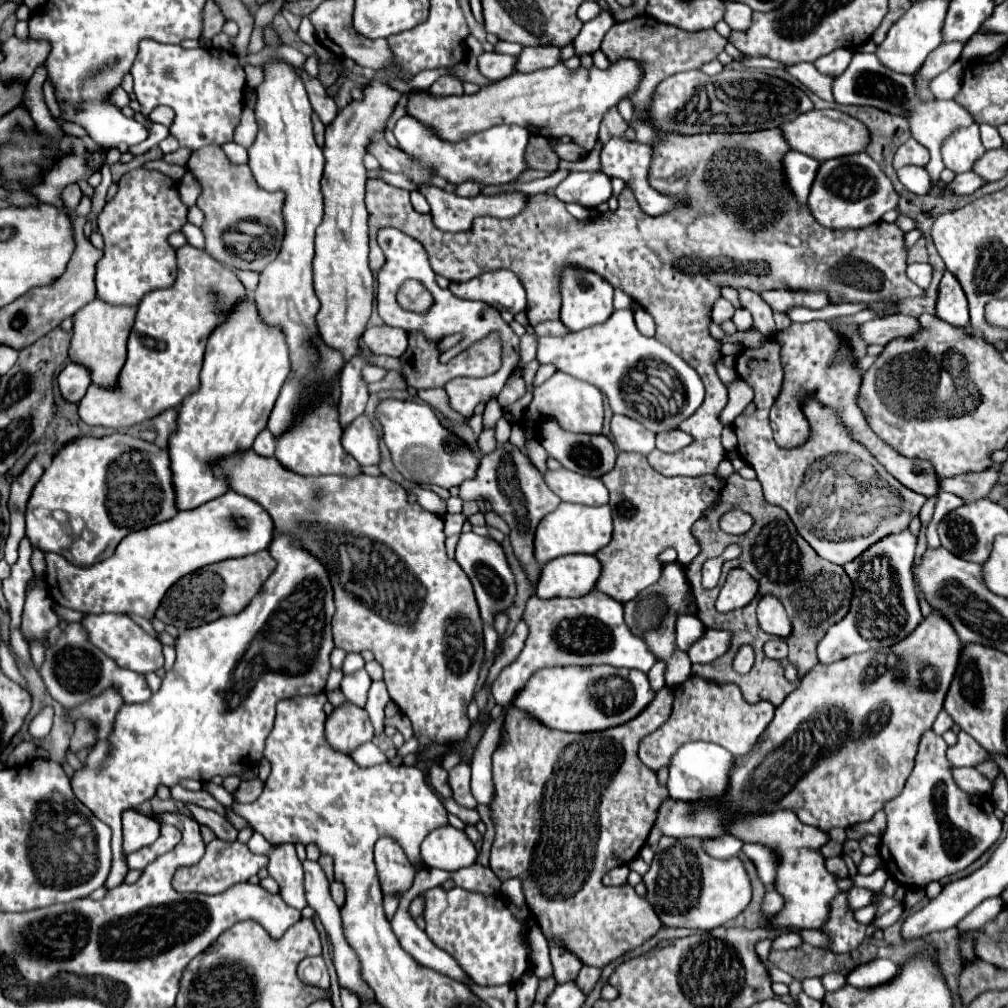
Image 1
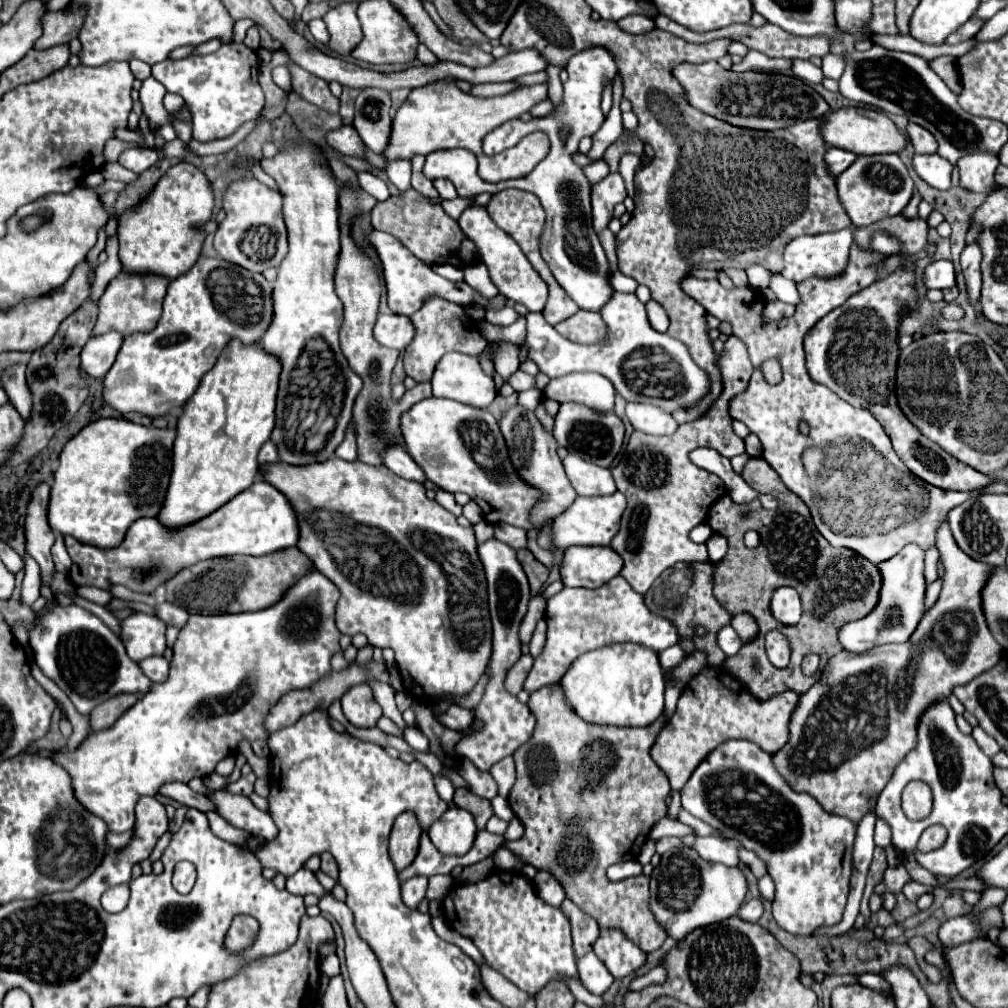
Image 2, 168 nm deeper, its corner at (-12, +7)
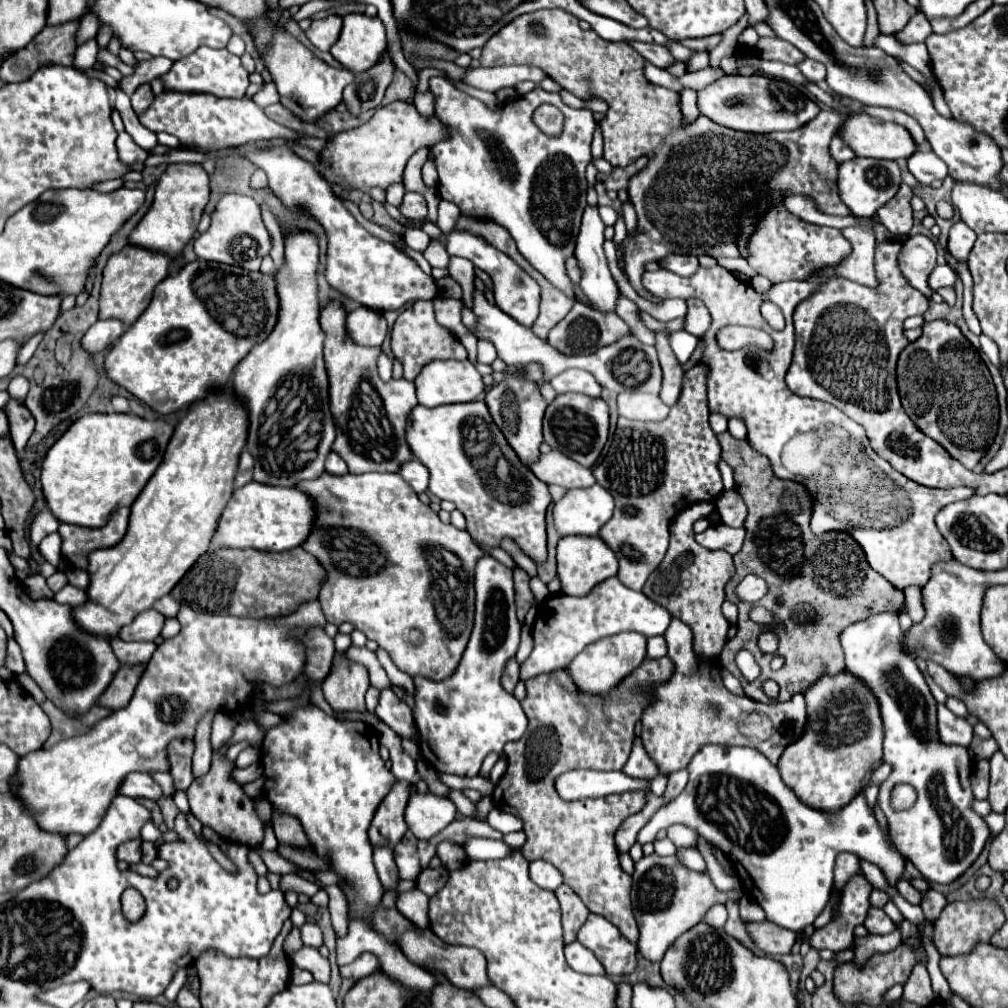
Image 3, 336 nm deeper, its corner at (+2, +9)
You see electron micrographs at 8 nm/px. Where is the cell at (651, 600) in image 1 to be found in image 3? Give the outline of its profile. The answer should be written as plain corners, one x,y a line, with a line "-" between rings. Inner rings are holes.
710,503
690,505
674,517
670,527
670,551
660,563
660,569
650,575
650,579
642,589
652,601
666,607
672,613
672,617
678,617
686,621
686,625
690,625
690,629
694,631
694,651
704,659
718,657
718,653
726,643
726,633
730,629
730,623
722,617
720,605
726,599
724,587
734,575
734,563
730,553
722,549
710,551
698,547
698,543
692,537
694,521
706,517
710,511
716,511
716,507
708,509
708,505

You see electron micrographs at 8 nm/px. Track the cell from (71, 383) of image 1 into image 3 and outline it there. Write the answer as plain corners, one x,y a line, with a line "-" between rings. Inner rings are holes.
100,319
96,321
88,333
82,339
82,347
88,353
98,353
104,351
108,345
112,345
122,333
124,333
124,323
120,319

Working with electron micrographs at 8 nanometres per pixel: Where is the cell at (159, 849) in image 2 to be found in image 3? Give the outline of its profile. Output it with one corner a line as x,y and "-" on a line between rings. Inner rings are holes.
132,839
132,841
126,841
118,847
118,861
126,861
128,865
134,865
140,861
142,857
142,841
140,839

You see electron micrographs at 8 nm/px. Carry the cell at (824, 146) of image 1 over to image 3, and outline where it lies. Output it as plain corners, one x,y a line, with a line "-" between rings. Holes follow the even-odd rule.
852,113
838,135
846,137
858,157
898,161
908,159
916,151
914,139
902,125
878,121
864,113

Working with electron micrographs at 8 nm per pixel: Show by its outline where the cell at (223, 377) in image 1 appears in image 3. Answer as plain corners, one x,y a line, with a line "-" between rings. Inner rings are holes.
226,389
220,391
220,393
210,395
208,399
200,401
200,403
194,403
194,405
188,409
188,413
186,413
186,415
180,419
180,423
176,425
176,431
174,431
174,435
172,435
172,439
170,439
170,443
168,443
166,453
164,453
164,461
160,463
160,467
156,469
156,473
150,477
150,481
146,483
146,487
140,491
140,495
136,497
136,501
134,501
132,507
130,507
132,513
130,513
130,523
128,523
128,531
126,531
124,539
122,539
120,543
116,543
114,547
110,547
110,549
98,549
98,551
90,553
90,557
88,557
88,569
86,569
86,571
88,571
88,577
90,577
90,585
88,585
88,589
86,589
88,601
86,601
84,605
72,609
72,617
74,617
74,623
78,625
78,629
86,631
88,635
96,635
96,637
98,637
98,635
100,635
100,637
108,637
108,639
110,639
110,637
116,637
118,631
120,631
122,627
130,625
138,613
150,609
156,599
168,595
168,593
174,589
174,585
176,585
176,583
184,577
184,573
196,563
196,559
198,559
202,553
208,551
210,539
212,539
212,535
214,535
214,531
216,531
216,527
218,527
218,519
220,519
220,515
222,515
222,511
224,511
224,507
226,507
226,503
228,503
230,497
232,497
232,491
234,491
234,485
232,485
232,483
234,483
234,473
236,473
236,469
238,469
238,453
244,449
244,445
246,445
246,413
242,413
242,405
234,405
234,397
226,397

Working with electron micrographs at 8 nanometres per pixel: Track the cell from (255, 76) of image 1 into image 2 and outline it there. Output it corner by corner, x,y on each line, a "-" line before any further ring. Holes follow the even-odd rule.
284,65
272,69
272,79
274,79
274,83
276,83
278,87
282,87
284,91
292,91
292,89
290,89
290,87
292,87
292,83
290,83
290,73
288,73
288,69
286,69

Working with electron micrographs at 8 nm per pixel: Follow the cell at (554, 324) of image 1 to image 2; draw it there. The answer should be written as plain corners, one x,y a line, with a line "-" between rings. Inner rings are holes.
578,311
576,315
560,321
554,329
574,343
596,343
606,335
600,313
590,311

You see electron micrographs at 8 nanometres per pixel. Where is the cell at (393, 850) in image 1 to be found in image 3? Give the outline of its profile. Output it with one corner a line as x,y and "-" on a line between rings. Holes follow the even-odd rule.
394,781
388,795
378,805
374,819
368,829
368,837
372,845
390,845
396,847
406,833
404,823
404,809
410,797
410,783
408,781

